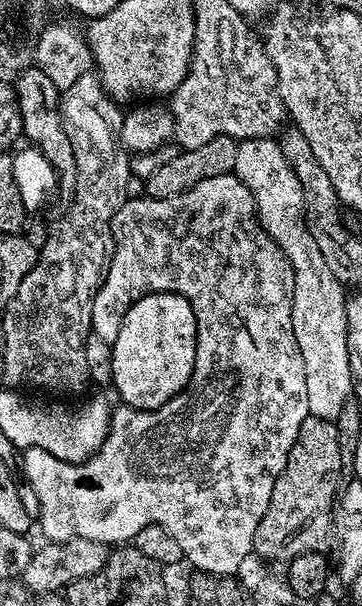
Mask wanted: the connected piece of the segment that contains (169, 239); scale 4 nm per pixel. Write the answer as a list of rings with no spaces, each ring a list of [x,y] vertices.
[[[234,172],[227,175],[215,175],[215,179],[203,179],[203,183],[195,183],[195,187],[191,187],[187,191],[183,191],[183,195],[175,195],[171,199],[155,199],[154,197],[147,197],[138,195],[134,199],[126,199],[119,207],[119,211],[113,217],[113,228],[115,230],[115,244],[113,246],[113,257],[109,260],[109,269],[105,272],[105,282],[99,287],[99,291],[95,295],[95,301],[91,307],[91,331],[99,335],[99,339],[104,342],[113,344],[119,335],[119,327],[123,327],[123,315],[127,315],[129,308],[144,297],[146,293],[177,293],[180,297],[186,297],[191,303],[191,311],[195,315],[195,323],[197,324],[197,358],[195,359],[195,367],[192,369],[191,379],[184,393],[179,393],[177,396],[170,399],[170,401],[163,407],[158,409],[144,410],[133,409],[130,405],[121,403],[112,410],[111,413],[111,428],[109,434],[105,436],[104,443],[99,447],[99,451],[95,455],[91,455],[86,461],[80,461],[78,465],[75,463],[67,463],[63,459],[55,459],[55,455],[51,455],[47,451],[43,451],[39,447],[31,447],[24,450],[23,456],[20,458],[20,468],[25,468],[23,473],[24,480],[31,483],[31,487],[35,487],[35,499],[39,499],[39,511],[36,516],[39,518],[39,529],[46,533],[46,538],[49,541],[66,541],[67,539],[95,539],[96,541],[103,541],[106,545],[113,547],[118,543],[132,542],[135,535],[139,535],[139,531],[143,531],[143,527],[148,525],[162,525],[167,527],[167,531],[174,536],[178,541],[179,547],[183,550],[183,558],[192,566],[194,570],[204,571],[206,573],[214,573],[220,577],[228,577],[236,574],[239,563],[247,557],[249,553],[253,552],[253,540],[255,539],[255,527],[259,527],[259,519],[263,519],[263,515],[267,511],[267,503],[271,503],[271,491],[275,487],[275,479],[279,479],[279,475],[283,471],[283,467],[287,463],[287,455],[291,451],[291,447],[295,443],[295,435],[299,435],[299,427],[303,427],[303,419],[309,417],[309,408],[307,407],[307,371],[303,367],[303,355],[299,351],[299,343],[295,343],[295,327],[291,323],[291,311],[293,310],[293,296],[295,295],[295,271],[291,267],[291,263],[287,259],[287,255],[283,255],[283,251],[277,244],[269,238],[267,231],[261,222],[257,219],[257,204],[251,195],[251,191],[247,191],[247,187],[243,182],[237,178]]]

